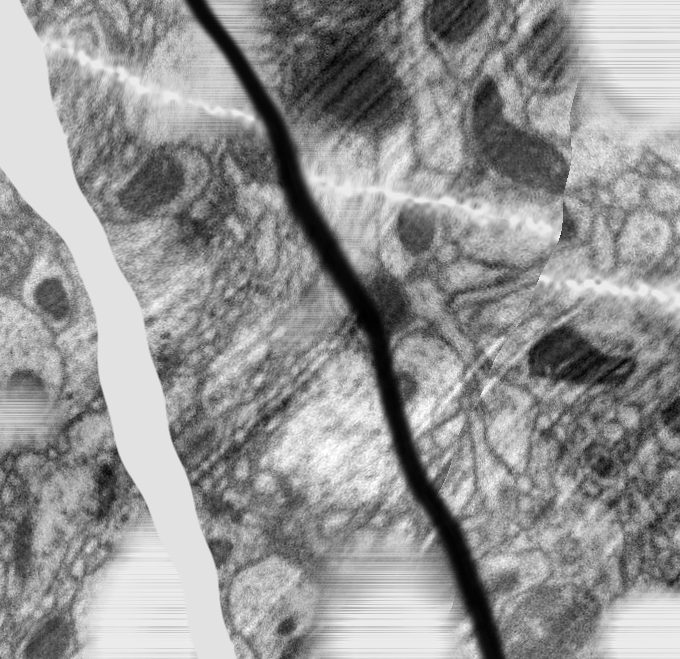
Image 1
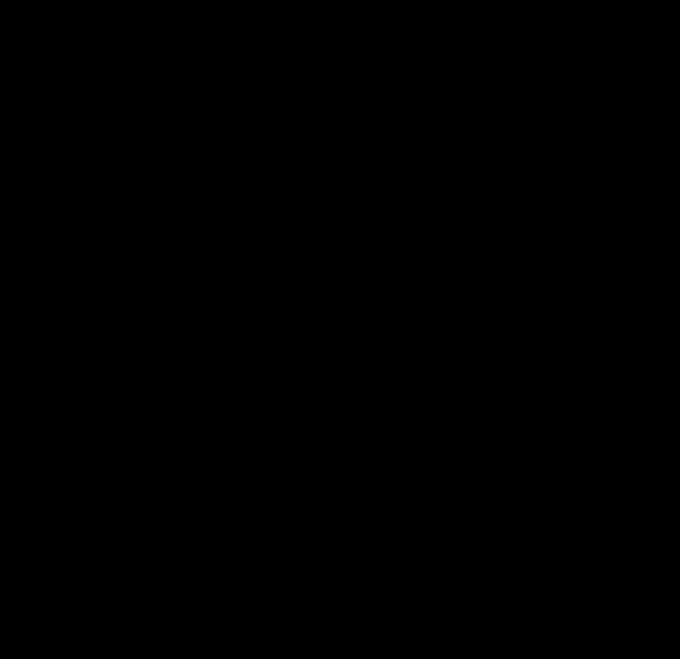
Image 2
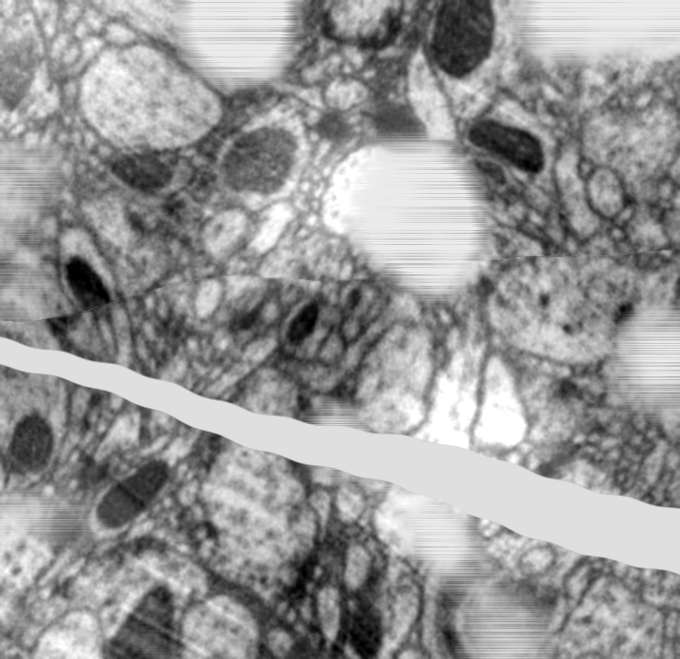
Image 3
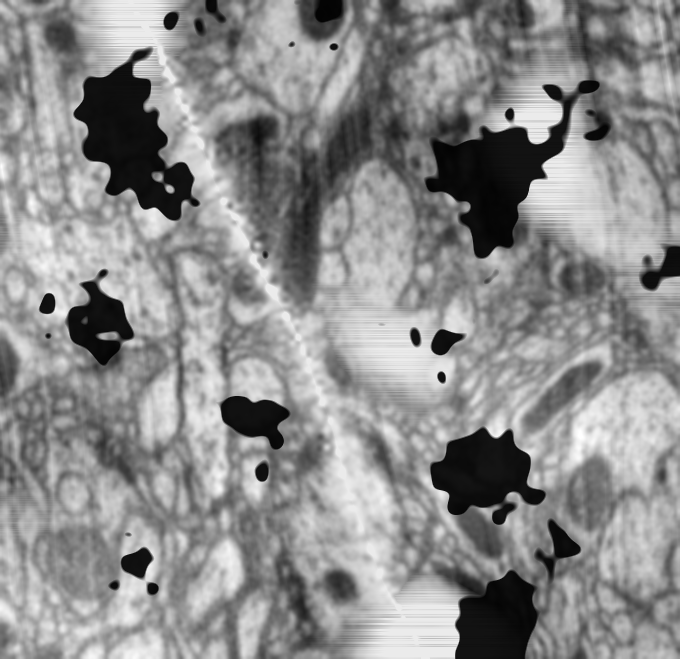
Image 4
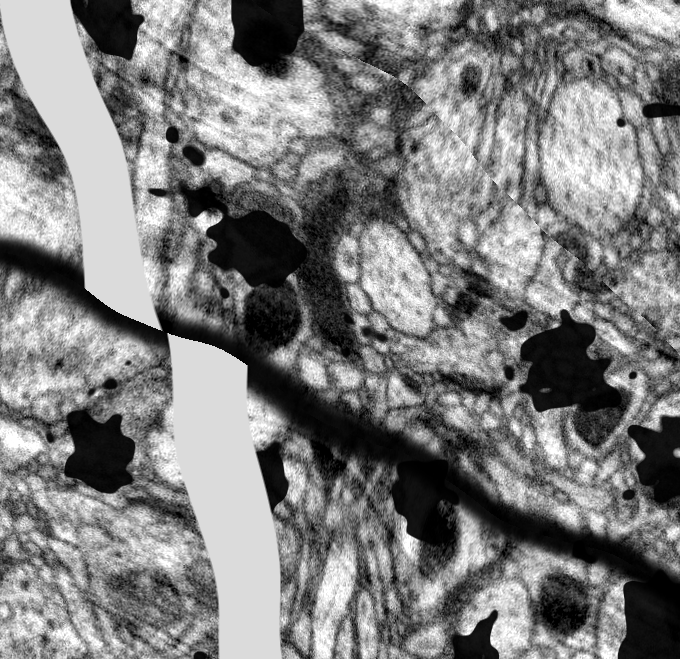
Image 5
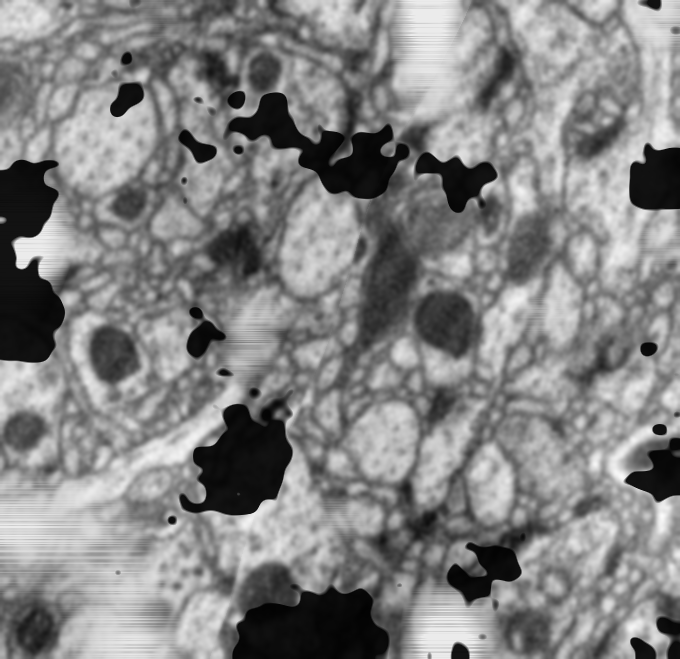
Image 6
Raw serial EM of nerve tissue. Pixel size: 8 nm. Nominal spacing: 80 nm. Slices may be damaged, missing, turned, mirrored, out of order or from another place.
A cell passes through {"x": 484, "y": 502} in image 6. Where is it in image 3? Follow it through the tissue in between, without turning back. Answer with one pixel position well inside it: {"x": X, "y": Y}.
{"x": 500, "y": 427}

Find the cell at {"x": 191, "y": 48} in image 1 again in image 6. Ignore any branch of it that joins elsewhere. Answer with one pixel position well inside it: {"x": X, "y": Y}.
{"x": 106, "y": 140}

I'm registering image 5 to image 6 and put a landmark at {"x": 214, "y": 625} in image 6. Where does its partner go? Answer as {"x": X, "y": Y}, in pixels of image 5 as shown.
{"x": 502, "y": 625}

